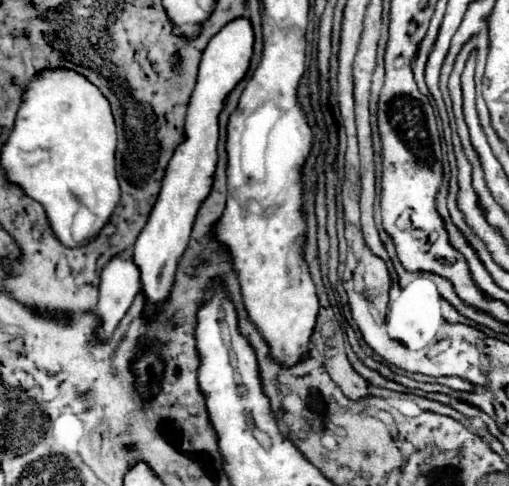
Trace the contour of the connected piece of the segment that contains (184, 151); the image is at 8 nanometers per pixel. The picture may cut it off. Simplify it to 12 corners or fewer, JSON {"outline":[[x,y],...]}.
{"outline":[[250,18],[208,42],[186,138],[134,244],[148,314],[168,298],[212,190],[220,112],[248,72]]}

